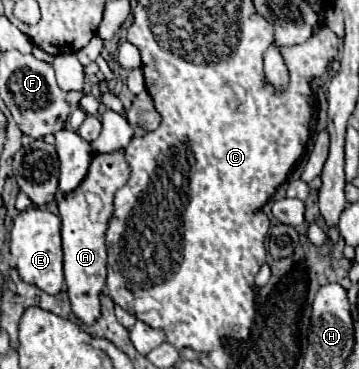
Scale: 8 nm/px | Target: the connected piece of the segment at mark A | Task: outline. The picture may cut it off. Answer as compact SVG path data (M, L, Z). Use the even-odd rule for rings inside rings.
M124 151L112 155L94 155L90 171L80 187L58 199L60 221L62 221L62 247L64 247L64 277L66 293L72 303L74 315L92 325L100 317L100 293L106 285L106 243L104 233L112 215L114 193L128 181L130 169L124 159Z

